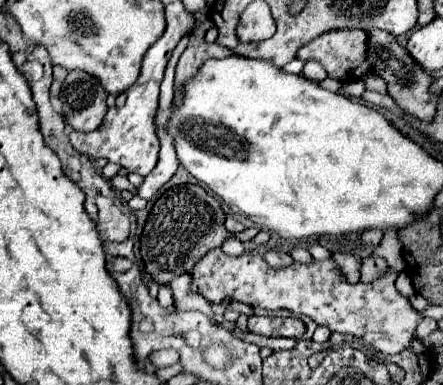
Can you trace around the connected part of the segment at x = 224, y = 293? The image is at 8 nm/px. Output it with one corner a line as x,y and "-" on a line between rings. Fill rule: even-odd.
212,249
192,269
194,289
200,291
210,303
220,303
224,297
248,303
264,309
290,309
292,313
308,315
318,325
330,331
350,333
360,337
366,345
374,347
382,355
396,355
404,351
412,339
418,323
424,319
420,311
410,305
410,299
400,295
394,287
398,273
388,271
374,283
346,283
342,271
332,259
314,261
312,265
294,263
286,269
272,269
256,253
244,253
242,257
228,257
222,249

